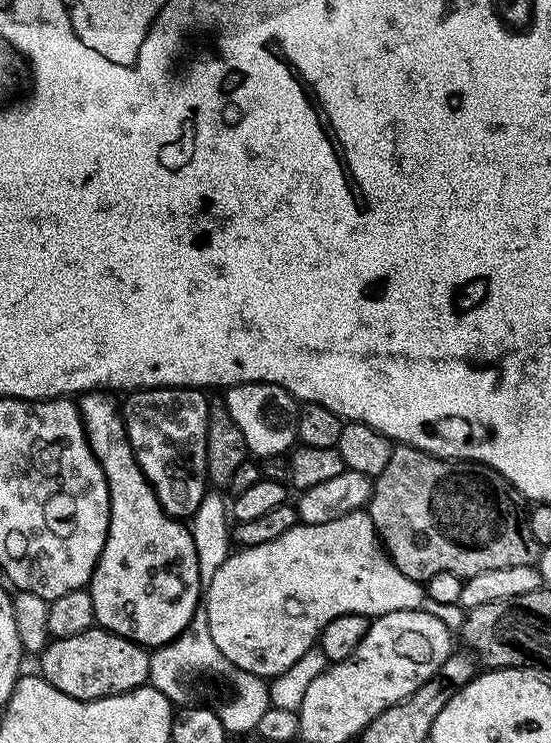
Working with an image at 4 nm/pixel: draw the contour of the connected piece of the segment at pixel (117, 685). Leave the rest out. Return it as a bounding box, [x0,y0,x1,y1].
[38,626,149,700]

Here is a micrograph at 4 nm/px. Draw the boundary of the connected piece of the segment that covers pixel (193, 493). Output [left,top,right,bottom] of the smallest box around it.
[122,388,210,518]

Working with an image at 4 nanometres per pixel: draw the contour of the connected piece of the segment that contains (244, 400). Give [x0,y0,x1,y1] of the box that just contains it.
[222,384,300,457]

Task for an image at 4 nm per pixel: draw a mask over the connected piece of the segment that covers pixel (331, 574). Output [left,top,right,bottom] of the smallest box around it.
[202,510,425,678]

